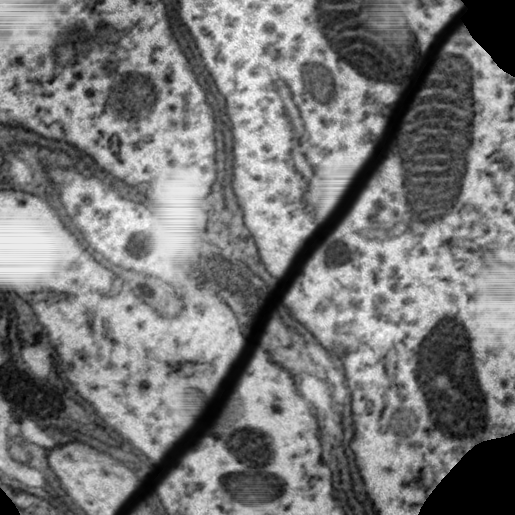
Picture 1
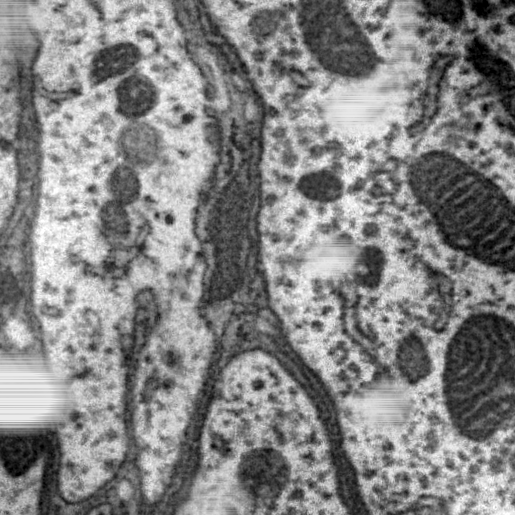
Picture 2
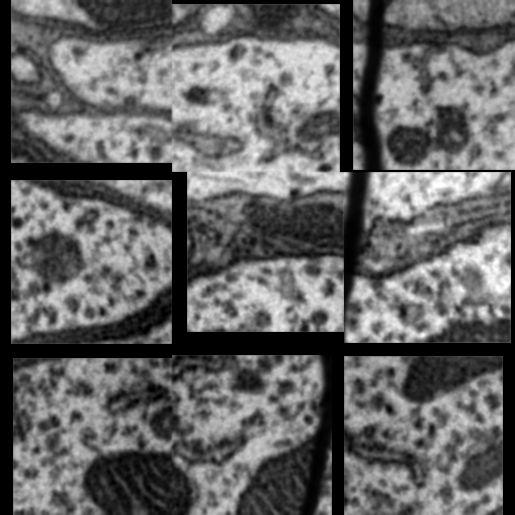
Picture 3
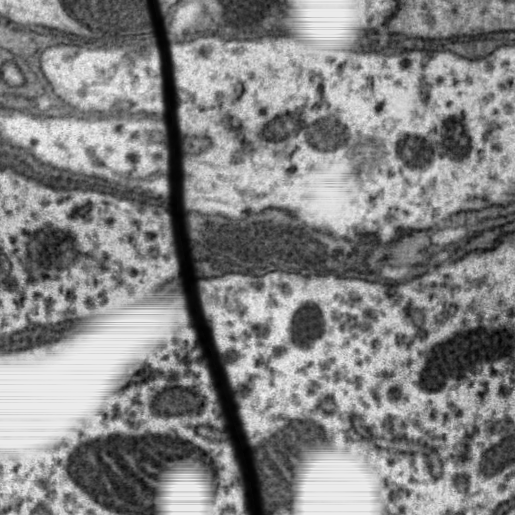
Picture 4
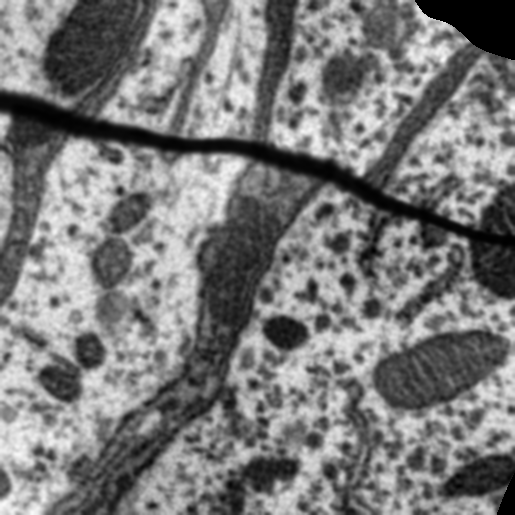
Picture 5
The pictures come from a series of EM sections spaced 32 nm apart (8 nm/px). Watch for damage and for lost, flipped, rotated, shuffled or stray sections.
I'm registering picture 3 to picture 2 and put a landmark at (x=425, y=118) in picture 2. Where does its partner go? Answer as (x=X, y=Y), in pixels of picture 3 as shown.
(x=354, y=446)

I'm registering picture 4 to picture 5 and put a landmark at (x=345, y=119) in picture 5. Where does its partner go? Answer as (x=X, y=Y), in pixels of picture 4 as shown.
(x=87, y=267)

